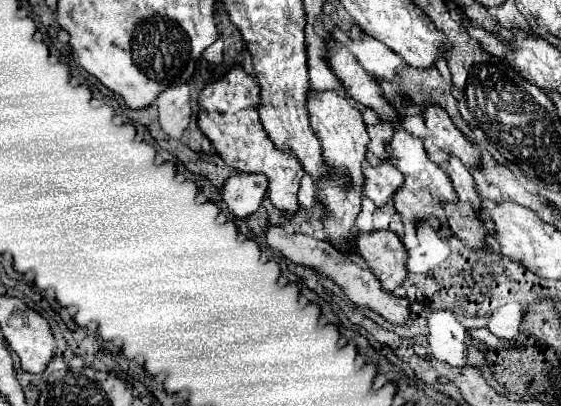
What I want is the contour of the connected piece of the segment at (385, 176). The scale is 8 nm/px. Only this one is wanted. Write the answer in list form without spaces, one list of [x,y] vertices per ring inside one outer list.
[[[389,160],[379,162],[377,166],[363,164],[363,178],[363,192],[375,202],[375,206],[383,206],[403,184],[401,172]]]

